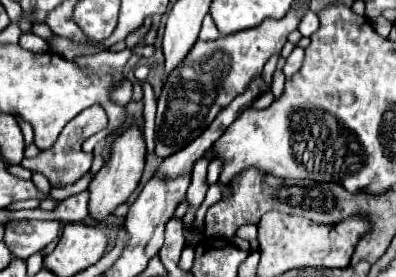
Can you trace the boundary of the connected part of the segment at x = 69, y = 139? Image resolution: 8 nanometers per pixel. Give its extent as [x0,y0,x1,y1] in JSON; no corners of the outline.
[21,105,107,187]

